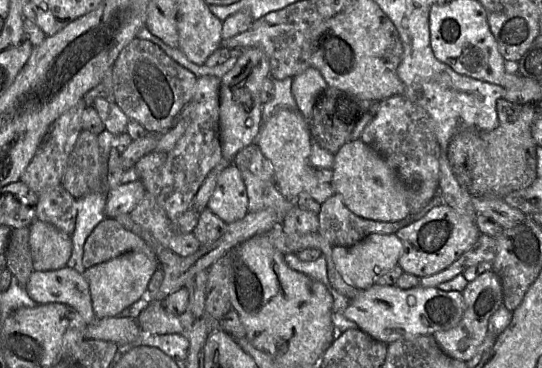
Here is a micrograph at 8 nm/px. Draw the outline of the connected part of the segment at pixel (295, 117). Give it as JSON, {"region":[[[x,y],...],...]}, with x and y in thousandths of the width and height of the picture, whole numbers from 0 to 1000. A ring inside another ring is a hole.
{"region":[[[517,296],[491,332],[483,332],[470,391],[500,440],[507,467],[507,503],[517,524],[533,543],[546,543],[555,524],[566,524],[596,554],[618,530],[611,497],[592,492],[572,440],[576,367],[572,332],[552,299]]]}

